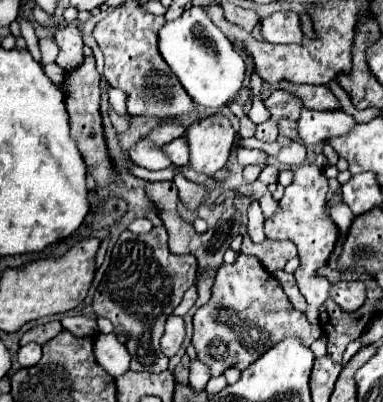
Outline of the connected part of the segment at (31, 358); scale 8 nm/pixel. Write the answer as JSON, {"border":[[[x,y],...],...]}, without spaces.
{"border":[[[25,344],[19,348],[19,364],[29,368],[41,360],[41,346],[39,344]]]}

